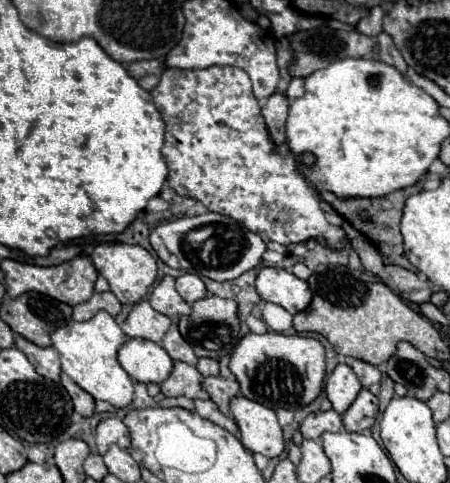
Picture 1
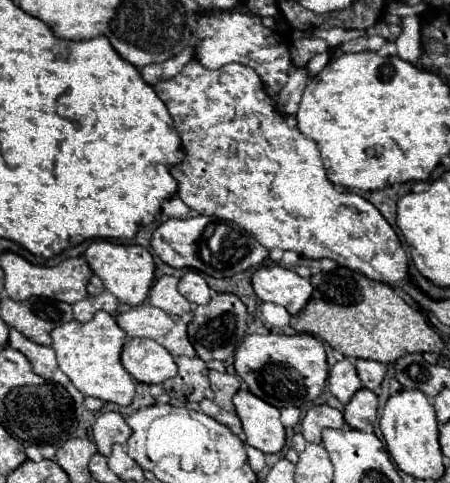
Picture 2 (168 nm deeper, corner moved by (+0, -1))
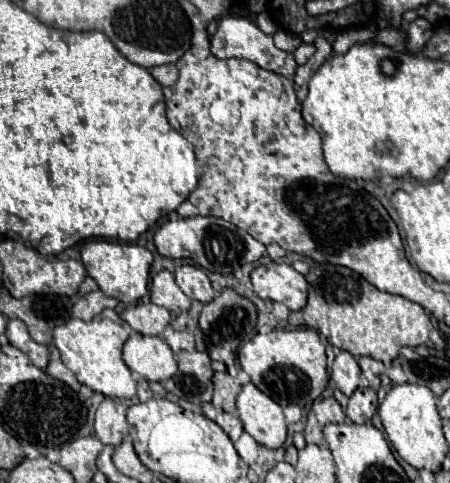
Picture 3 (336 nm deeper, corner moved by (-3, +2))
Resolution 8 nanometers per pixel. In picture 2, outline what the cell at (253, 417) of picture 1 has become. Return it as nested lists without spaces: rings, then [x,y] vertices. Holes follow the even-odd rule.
[[[238,391],[234,395],[234,407],[242,421],[246,445],[260,449],[262,453],[278,453],[284,447],[286,435],[276,407],[248,391]]]

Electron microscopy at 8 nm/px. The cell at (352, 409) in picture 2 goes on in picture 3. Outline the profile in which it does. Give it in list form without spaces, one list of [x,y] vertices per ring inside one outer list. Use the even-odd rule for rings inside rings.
[[[357,388],[347,404],[347,418],[355,424],[365,424],[377,412],[377,392],[373,388]]]

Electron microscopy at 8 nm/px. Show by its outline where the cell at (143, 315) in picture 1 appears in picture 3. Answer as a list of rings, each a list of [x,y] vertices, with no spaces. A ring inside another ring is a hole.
[[[139,302],[133,308],[127,308],[121,318],[139,334],[151,334],[157,336],[163,332],[163,328],[169,324],[171,314],[169,310],[153,304],[153,302]]]

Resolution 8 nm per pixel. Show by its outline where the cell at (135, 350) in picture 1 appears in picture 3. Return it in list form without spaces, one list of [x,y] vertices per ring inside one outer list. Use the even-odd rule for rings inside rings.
[[[133,332],[123,346],[125,364],[151,382],[165,382],[177,372],[177,362],[169,344],[159,336]]]

